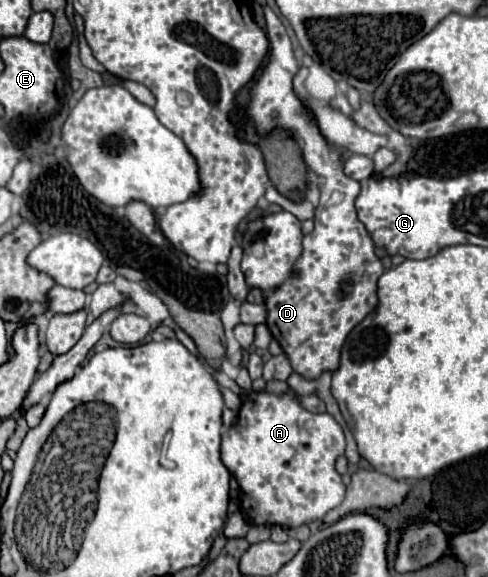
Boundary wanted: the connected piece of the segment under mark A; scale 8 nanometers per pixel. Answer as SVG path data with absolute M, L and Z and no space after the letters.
M293 389L281 393L281 395L273 395L267 391L261 393L253 393L241 407L237 423L229 429L223 431L223 439L221 439L221 459L225 463L225 467L231 471L231 475L235 475L239 489L241 489L241 505L243 505L243 513L249 517L249 521L257 523L257 525L281 525L281 527L299 527L305 523L311 523L315 519L323 519L327 511L335 509L343 499L345 499L345 485L341 481L341 475L335 471L335 459L339 455L345 453L345 435L339 427L339 423L329 415L329 413L309 413L307 409L301 407L301 403L297 401L297 395L293 393Z

